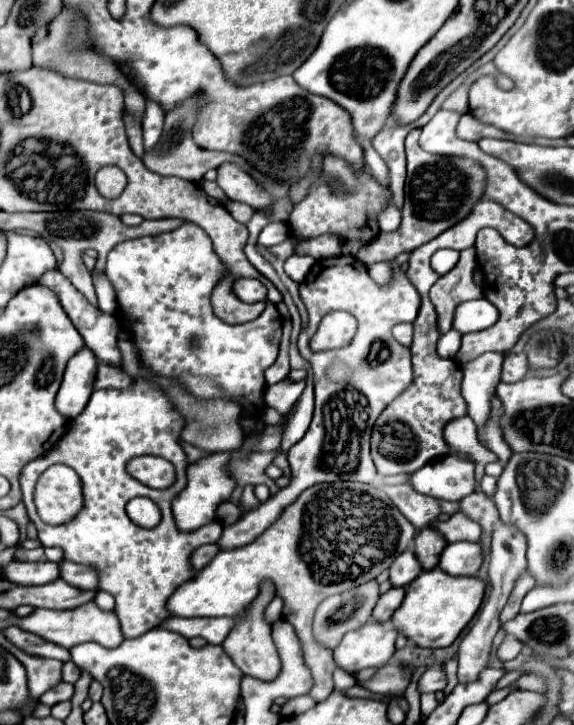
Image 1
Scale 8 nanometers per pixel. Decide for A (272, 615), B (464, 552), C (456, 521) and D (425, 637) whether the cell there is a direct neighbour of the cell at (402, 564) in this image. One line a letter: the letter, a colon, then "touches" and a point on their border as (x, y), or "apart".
A: apart
B: apart
C: apart
D: touches (414, 578)

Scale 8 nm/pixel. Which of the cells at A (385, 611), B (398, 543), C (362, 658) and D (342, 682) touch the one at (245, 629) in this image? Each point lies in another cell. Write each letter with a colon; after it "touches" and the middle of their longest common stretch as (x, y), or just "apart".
A: apart
B: touches (258, 594)
C: apart
D: apart

